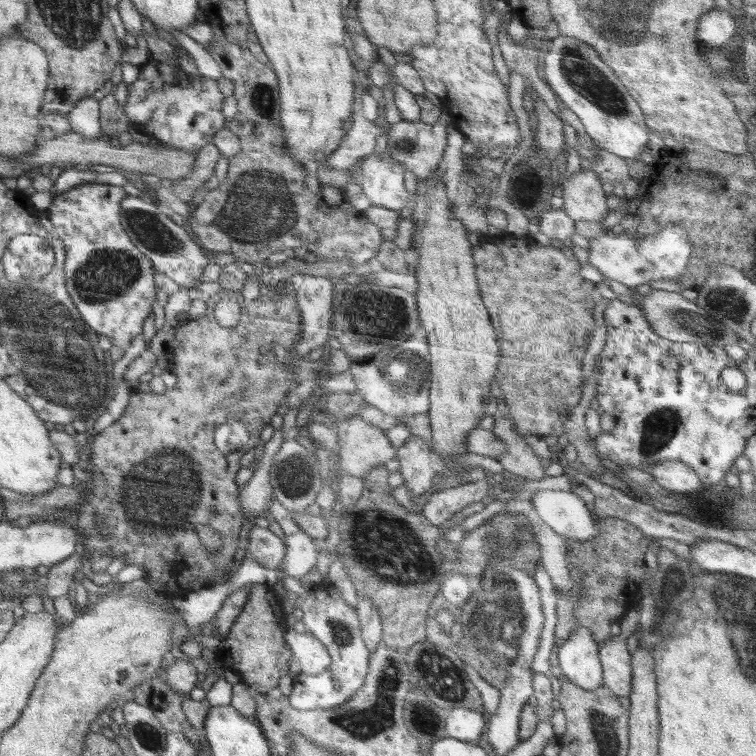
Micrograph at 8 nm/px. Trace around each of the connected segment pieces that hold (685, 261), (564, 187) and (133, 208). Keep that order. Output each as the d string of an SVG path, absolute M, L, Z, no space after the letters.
M672 224L665 225L660 233L649 234L649 237L642 238L640 242L626 234L613 236L605 233L600 238L591 240L588 260L604 277L617 280L631 288L651 280L684 280L691 270L690 256L692 256L692 244L688 242L687 237L683 225L672 226Z
M580 168L570 178L558 182L558 193L564 199L563 211L575 221L603 221L611 211L606 205L606 193L596 172Z
M128 195L120 202L120 224L132 244L152 261L156 271L166 274L180 286L198 288L200 276L208 266L209 254L196 241L186 227L178 226L170 219L169 212L160 206L145 202L140 197Z

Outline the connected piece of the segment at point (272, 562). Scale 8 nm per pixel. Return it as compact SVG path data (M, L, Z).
M254 525L249 531L248 554L267 569L279 569L284 558L284 542L267 528Z

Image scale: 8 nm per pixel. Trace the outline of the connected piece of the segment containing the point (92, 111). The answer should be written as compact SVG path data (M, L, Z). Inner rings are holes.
M84 97L76 101L76 106L67 114L71 130L88 140L101 138L99 101Z

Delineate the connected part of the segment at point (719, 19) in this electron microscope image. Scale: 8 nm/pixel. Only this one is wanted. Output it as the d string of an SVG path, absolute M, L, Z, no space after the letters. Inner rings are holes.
M725 9L710 10L697 27L698 39L710 47L724 47L738 34L738 22Z

